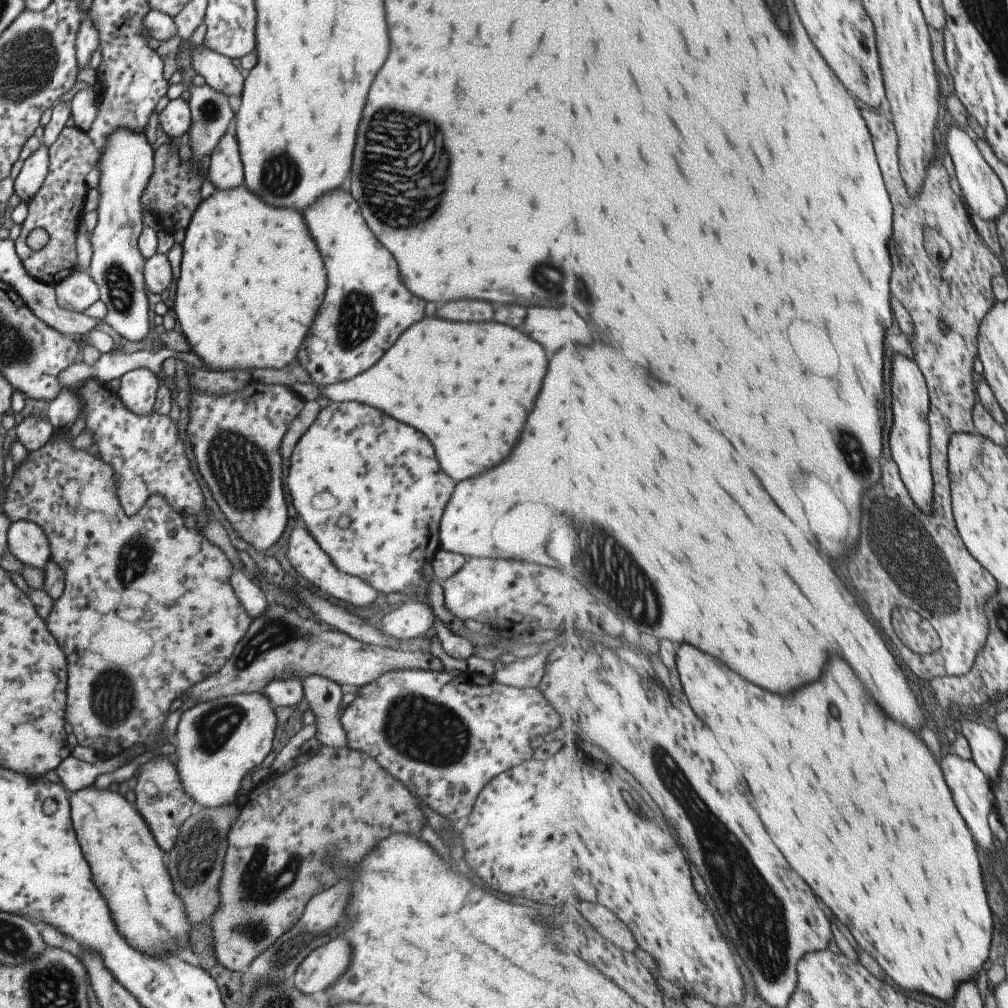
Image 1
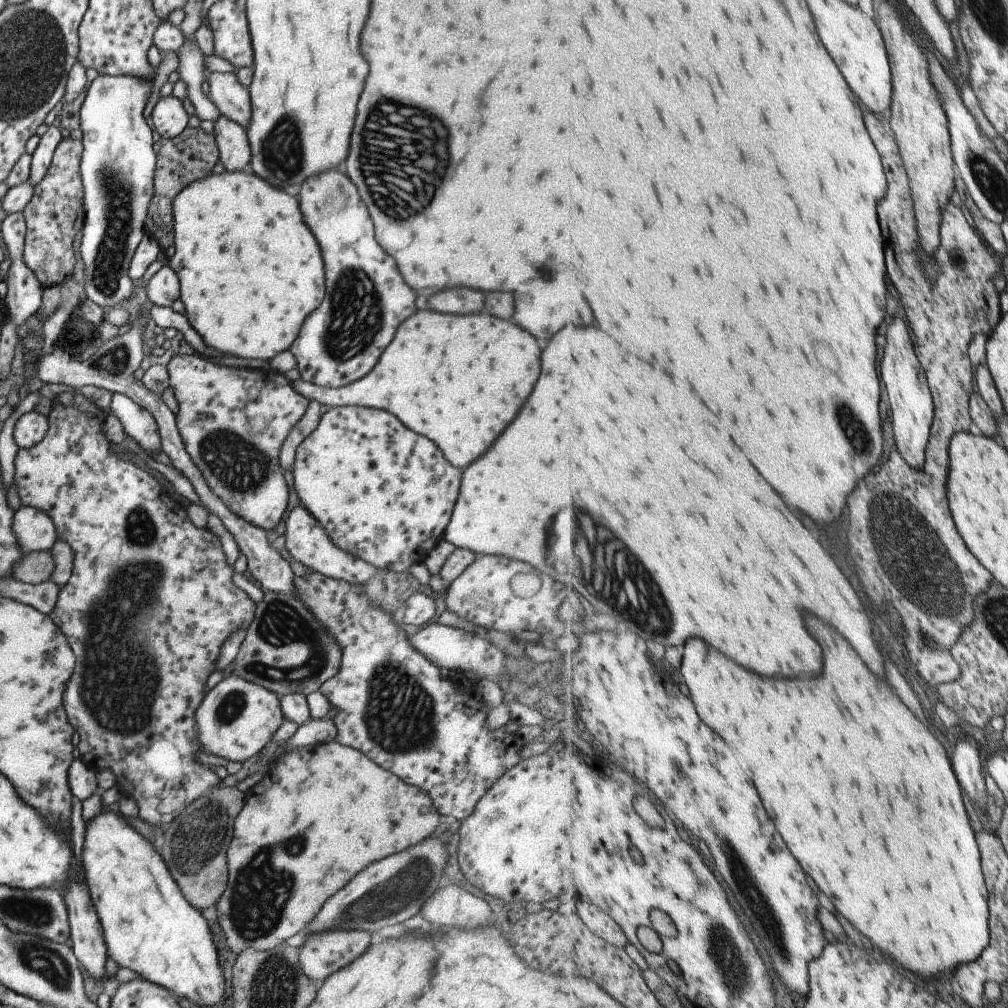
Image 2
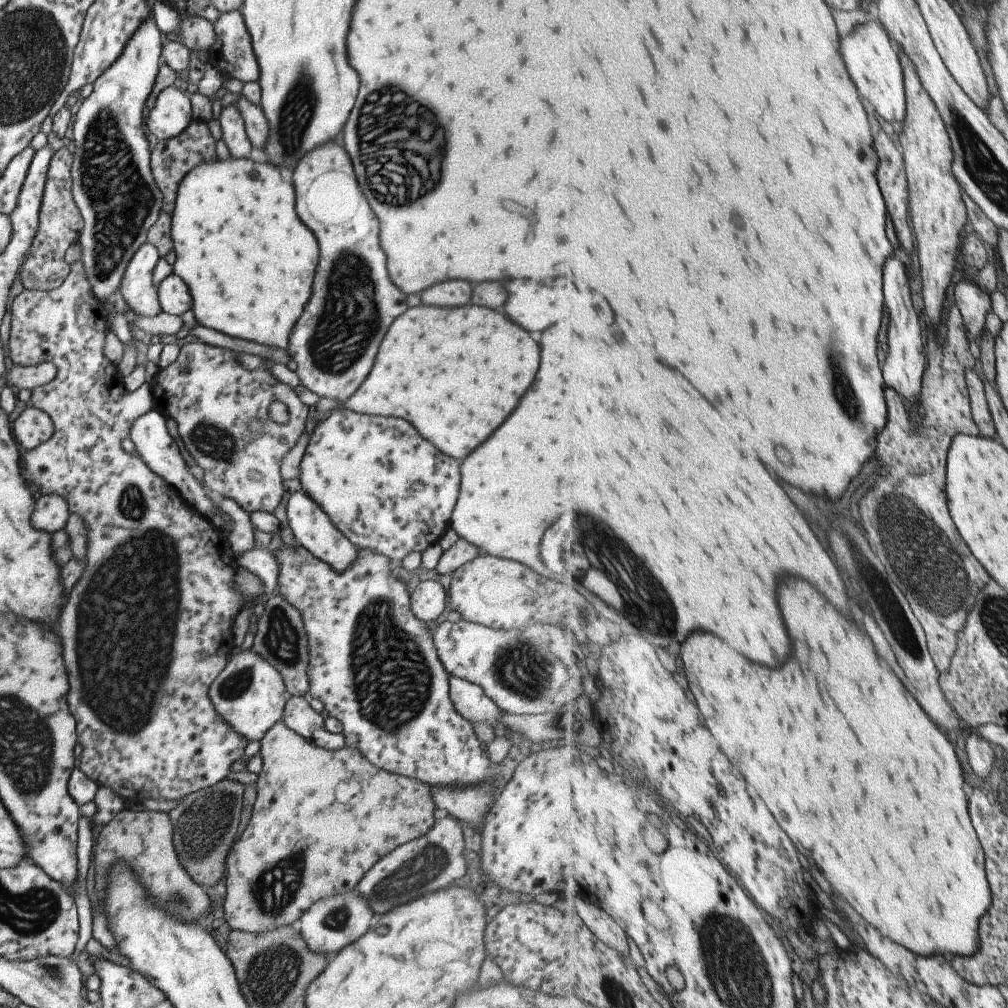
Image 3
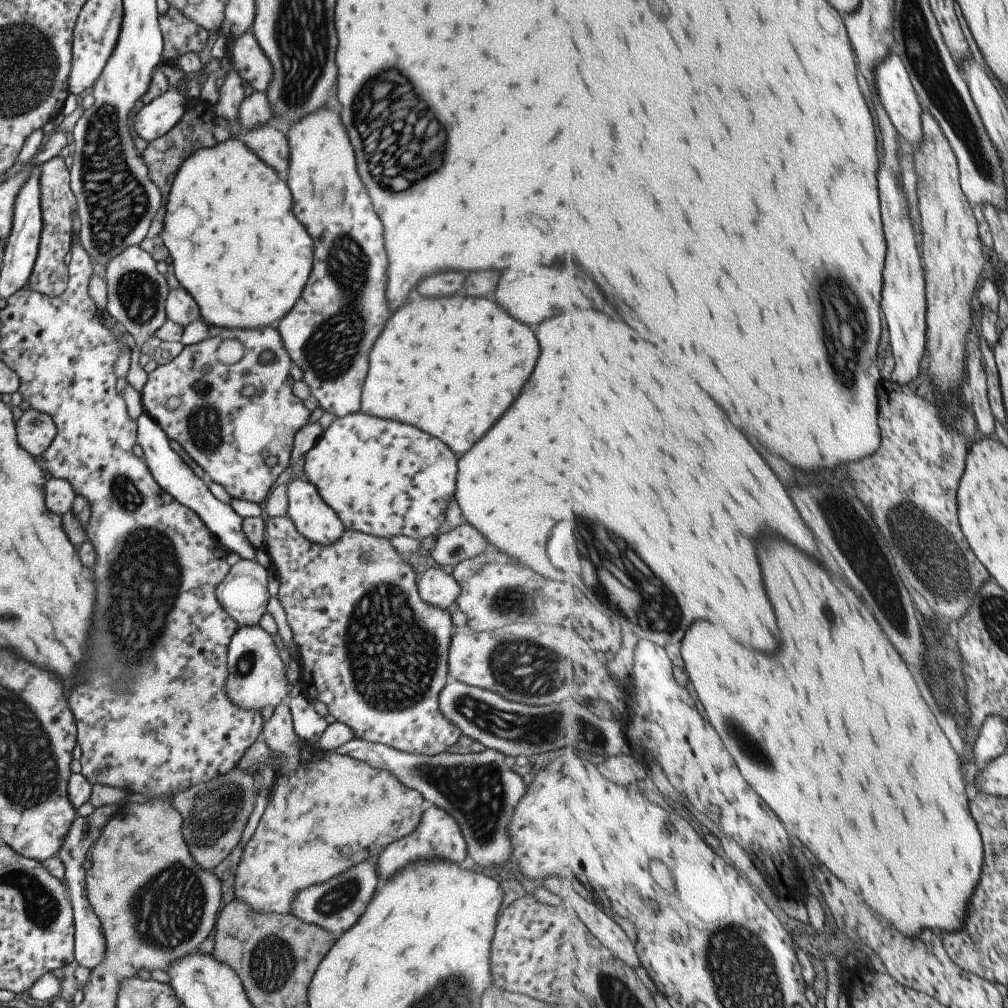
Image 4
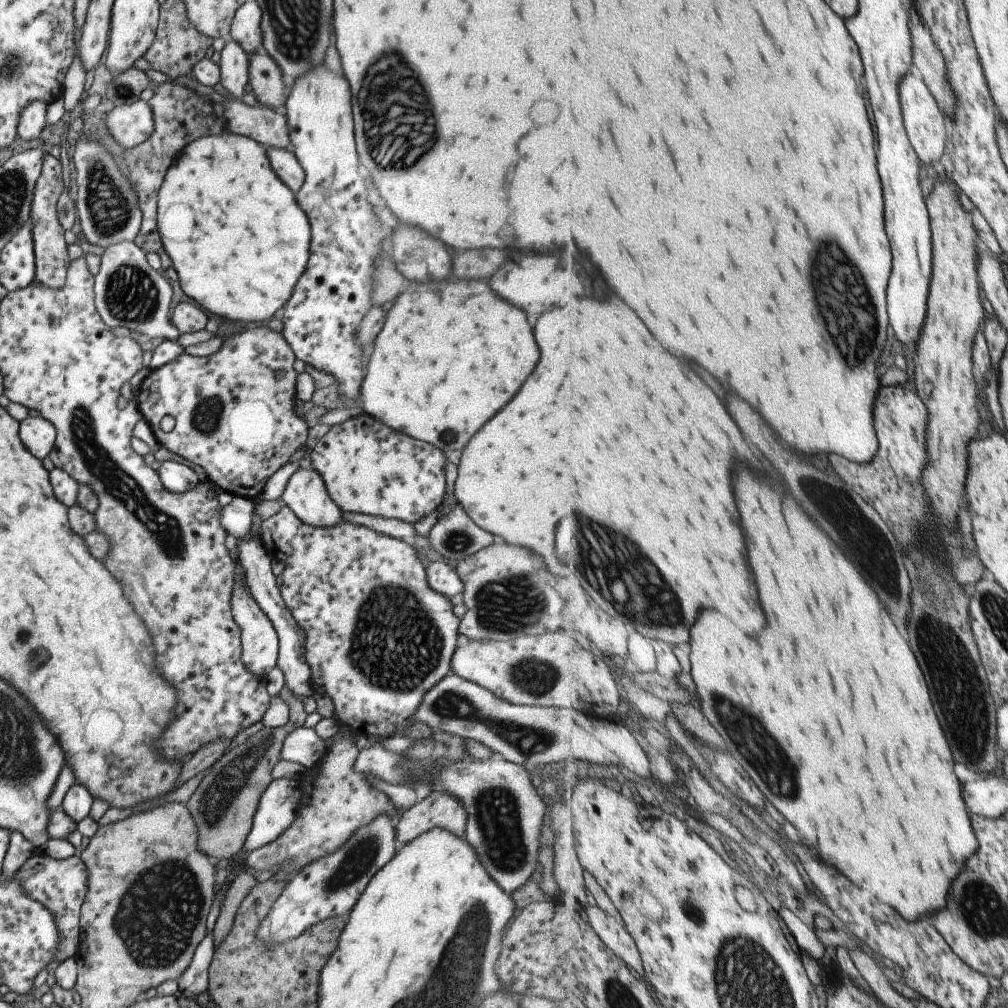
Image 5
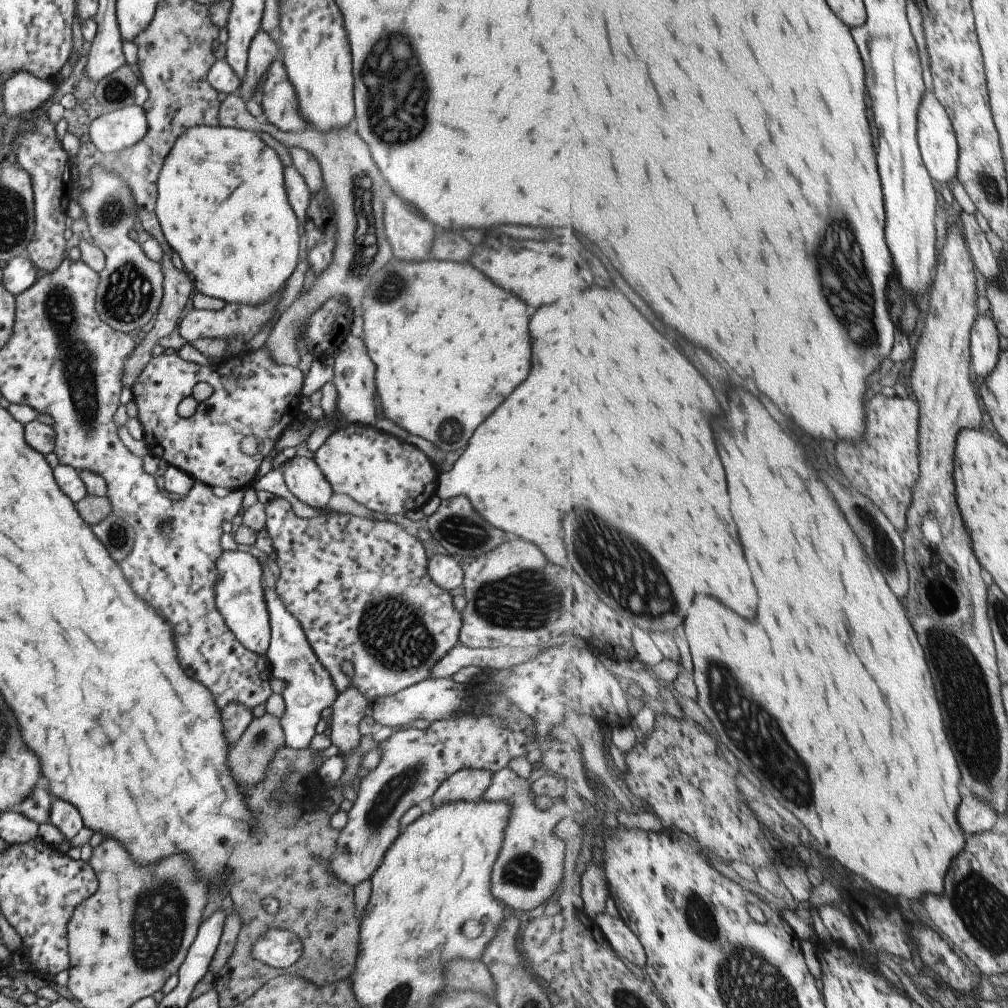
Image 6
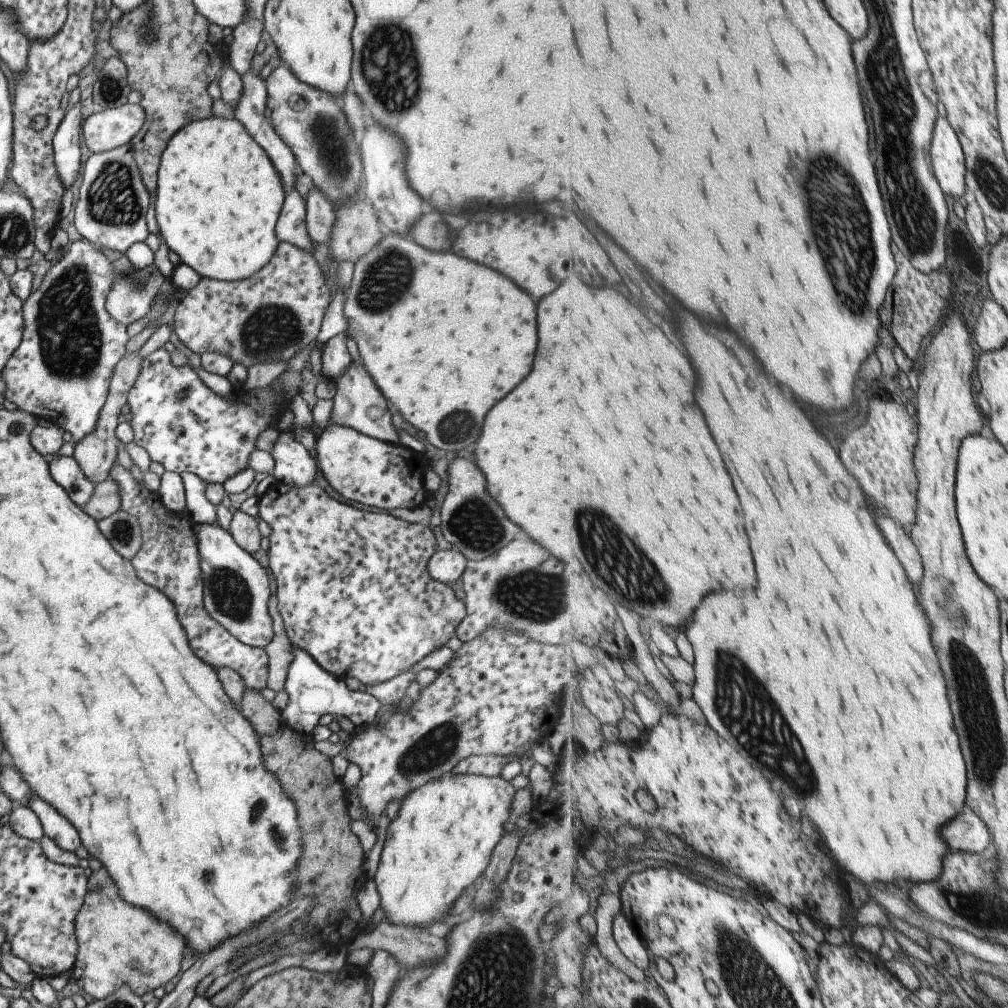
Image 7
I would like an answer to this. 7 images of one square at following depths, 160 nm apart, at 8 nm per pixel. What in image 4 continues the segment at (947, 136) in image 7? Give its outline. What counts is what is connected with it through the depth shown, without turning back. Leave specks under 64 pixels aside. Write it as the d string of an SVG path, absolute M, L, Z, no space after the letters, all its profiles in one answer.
M897 53L892 54L881 63L876 70L876 83L880 94L880 99L888 110L893 124L902 136L912 144L922 145L924 143L923 112L925 108L917 94L913 84L911 73L907 69L904 59Z

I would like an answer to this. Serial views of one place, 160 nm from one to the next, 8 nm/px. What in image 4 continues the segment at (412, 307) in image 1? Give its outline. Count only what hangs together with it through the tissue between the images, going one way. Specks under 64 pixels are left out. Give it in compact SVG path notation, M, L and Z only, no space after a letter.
M327 106L315 109L312 113L306 114L292 125L289 125L285 134L288 142L286 185L289 186L291 196L293 196L293 214L295 214L295 218L303 224L307 234L312 238L313 246L312 264L306 283L303 285L295 304L284 317L280 318L276 329L278 330L283 348L288 354L288 357L302 370L303 378L301 380L309 387L310 395L318 402L318 406L324 411L334 414L336 417L344 417L345 415L353 414L360 410L360 396L368 369L368 354L373 341L381 332L385 320L387 320L389 314L391 314L391 308L389 308L385 298L386 282L388 279L388 274L386 273L388 260L384 249L382 224L380 218L375 214L373 208L371 208L369 196L367 196L367 192L365 192L365 186L361 184L361 180L359 180L359 176L357 176L355 156L353 156L353 148L351 148L351 142L349 142L349 138L347 138L347 132L345 132L343 124L339 122L339 116L337 116L333 110L329 110Z

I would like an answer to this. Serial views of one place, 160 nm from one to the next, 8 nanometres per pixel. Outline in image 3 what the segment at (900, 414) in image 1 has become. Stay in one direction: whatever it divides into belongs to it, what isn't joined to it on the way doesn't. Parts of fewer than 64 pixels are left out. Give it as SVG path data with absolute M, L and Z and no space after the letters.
M888 213L888 237L894 248L893 256L889 257L885 264L885 298L889 306L891 316L891 330L887 334L888 354L884 365L884 375L887 387L897 390L907 400L913 401L919 398L921 407L921 392L923 392L923 374L926 373L928 360L925 357L925 342L923 342L923 328L917 316L917 310L911 300L911 286L909 286L909 266L903 257L900 257L901 241L899 240L894 220Z

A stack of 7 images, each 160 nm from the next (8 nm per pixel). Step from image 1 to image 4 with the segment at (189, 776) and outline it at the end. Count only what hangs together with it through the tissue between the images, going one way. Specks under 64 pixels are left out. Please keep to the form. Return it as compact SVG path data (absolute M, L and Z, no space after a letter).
M245 625L240 626L230 638L227 651L227 678L225 679L224 689L226 690L229 700L232 705L240 709L253 709L256 711L261 710L263 706L270 704L273 708L281 702L285 702L283 698L289 692L289 684L283 678L283 665L279 657L279 644L277 638L272 632L268 632L265 628L262 630L259 625Z

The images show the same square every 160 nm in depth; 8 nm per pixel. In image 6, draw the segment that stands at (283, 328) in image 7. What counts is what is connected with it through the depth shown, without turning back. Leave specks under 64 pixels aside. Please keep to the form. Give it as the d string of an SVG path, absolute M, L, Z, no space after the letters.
M281 288L273 298L269 298L267 302L263 302L261 306L243 306L234 304L225 304L223 308L218 311L211 310L196 310L194 307L191 312L188 312L185 316L181 316L178 320L179 336L186 340L187 343L193 343L201 338L221 338L226 341L227 338L236 338L245 340L247 343L254 334L257 334L261 330L261 326L265 326L267 322L271 322L271 318L275 316L275 310L277 310L277 302L281 296L281 292L284 288Z

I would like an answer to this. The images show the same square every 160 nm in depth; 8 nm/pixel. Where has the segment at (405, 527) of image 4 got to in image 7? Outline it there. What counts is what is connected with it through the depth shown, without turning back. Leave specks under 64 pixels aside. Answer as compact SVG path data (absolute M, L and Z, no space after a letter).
M327 425L314 446L314 452L321 474L345 500L379 510L417 508L427 502L429 494L422 479L425 469L423 453L401 444L378 441L354 428L341 425Z

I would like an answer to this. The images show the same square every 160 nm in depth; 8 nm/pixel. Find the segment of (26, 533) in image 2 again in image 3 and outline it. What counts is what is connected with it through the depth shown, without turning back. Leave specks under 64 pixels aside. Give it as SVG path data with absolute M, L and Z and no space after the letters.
M35 495L35 510L31 514L31 524L37 530L45 530L53 534L56 530L63 529L68 519L66 500L61 495Z

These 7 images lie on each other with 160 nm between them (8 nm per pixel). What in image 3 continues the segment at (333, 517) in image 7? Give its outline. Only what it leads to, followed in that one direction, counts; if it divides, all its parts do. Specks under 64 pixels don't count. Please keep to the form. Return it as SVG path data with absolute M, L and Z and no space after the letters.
M284 537L282 545L272 552L278 564L276 586L279 586L281 595L300 614L306 638L306 653L308 656L308 692L307 698L320 700L329 716L336 718L342 724L341 734L344 736L347 747L358 750L361 756L381 767L383 770L407 776L412 779L431 785L457 787L458 789L474 787L492 779L491 772L498 764L491 763L481 750L480 742L474 736L472 726L453 708L448 695L449 674L443 668L434 648L432 632L427 624L419 620L410 607L410 595L405 590L405 584L395 580L389 574L387 557L373 549L356 549L354 561L345 567L345 570L334 571L326 562L315 558L307 550L299 546L291 537Z

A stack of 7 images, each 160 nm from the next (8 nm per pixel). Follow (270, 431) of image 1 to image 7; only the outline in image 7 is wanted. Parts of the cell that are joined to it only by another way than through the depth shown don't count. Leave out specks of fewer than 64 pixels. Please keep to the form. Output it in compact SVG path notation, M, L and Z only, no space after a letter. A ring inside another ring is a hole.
M163 347L157 348L142 358L140 370L126 394L125 404L129 408L129 413L125 422L130 424L132 442L145 449L150 460L159 462L165 471L177 474L187 471L196 474L203 482L222 484L247 466L256 436L261 431L271 428L274 414L281 413L289 402L282 398L282 393L271 391L270 384L253 393L243 391L242 385L234 389L234 400L224 401L201 382L194 368L186 364L173 366L169 361L169 353ZM183 389L187 389L186 395L178 399L178 394Z

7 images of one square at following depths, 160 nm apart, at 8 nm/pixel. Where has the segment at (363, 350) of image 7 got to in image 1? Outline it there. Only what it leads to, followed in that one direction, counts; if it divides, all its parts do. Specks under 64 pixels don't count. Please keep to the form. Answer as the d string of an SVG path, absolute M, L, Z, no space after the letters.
M427 316L406 328L365 372L332 385L296 382L291 389L303 401L315 401L317 398L327 398L338 403L355 401L413 426L433 444L443 472L459 482L481 474L481 468L499 464L509 454L527 414L533 408L543 374L545 354L541 346L515 328L497 322L447 322Z

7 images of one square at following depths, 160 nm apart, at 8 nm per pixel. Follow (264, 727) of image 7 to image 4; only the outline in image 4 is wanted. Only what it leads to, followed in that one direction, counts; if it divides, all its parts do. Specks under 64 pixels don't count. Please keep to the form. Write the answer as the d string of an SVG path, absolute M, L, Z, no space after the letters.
M233 767L217 778L190 786L171 796L172 805L182 818L181 834L188 851L201 868L211 870L239 843L247 818L253 812L257 788L251 774Z

